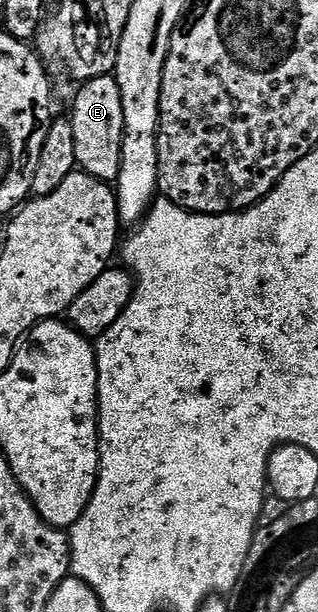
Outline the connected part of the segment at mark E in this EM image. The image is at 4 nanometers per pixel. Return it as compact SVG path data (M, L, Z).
M104 74L92 78L90 82L80 87L81 91L73 98L73 114L71 121L75 132L75 156L77 165L82 171L95 176L101 182L116 183L121 167L121 153L123 152L123 136L125 135L125 117L123 116L123 96L119 92L116 77Z

